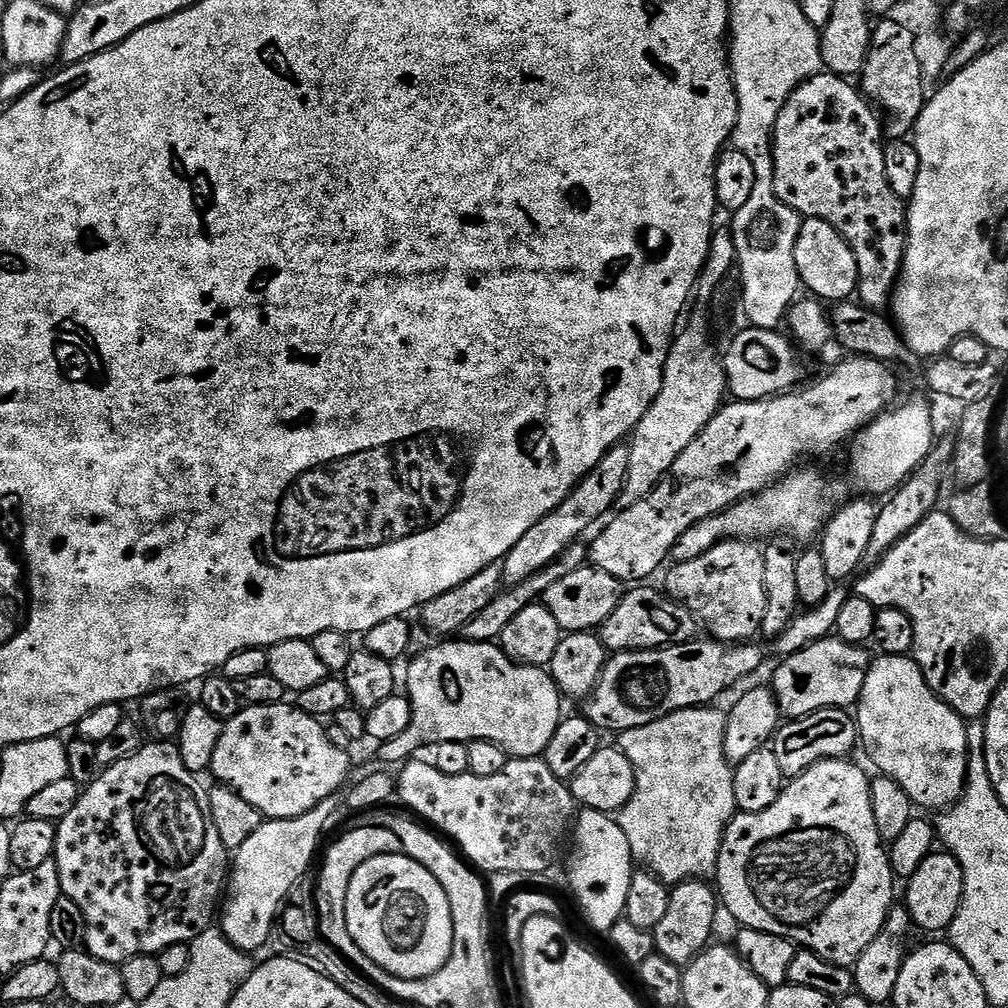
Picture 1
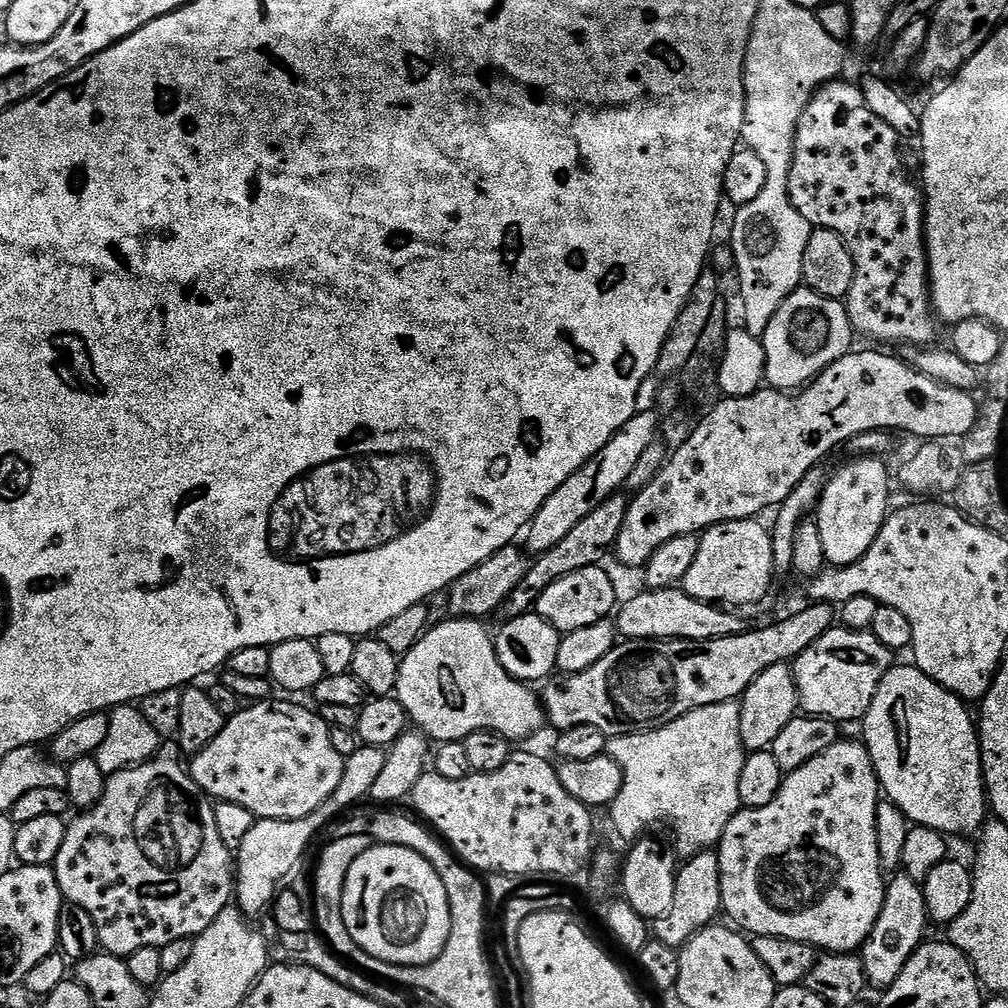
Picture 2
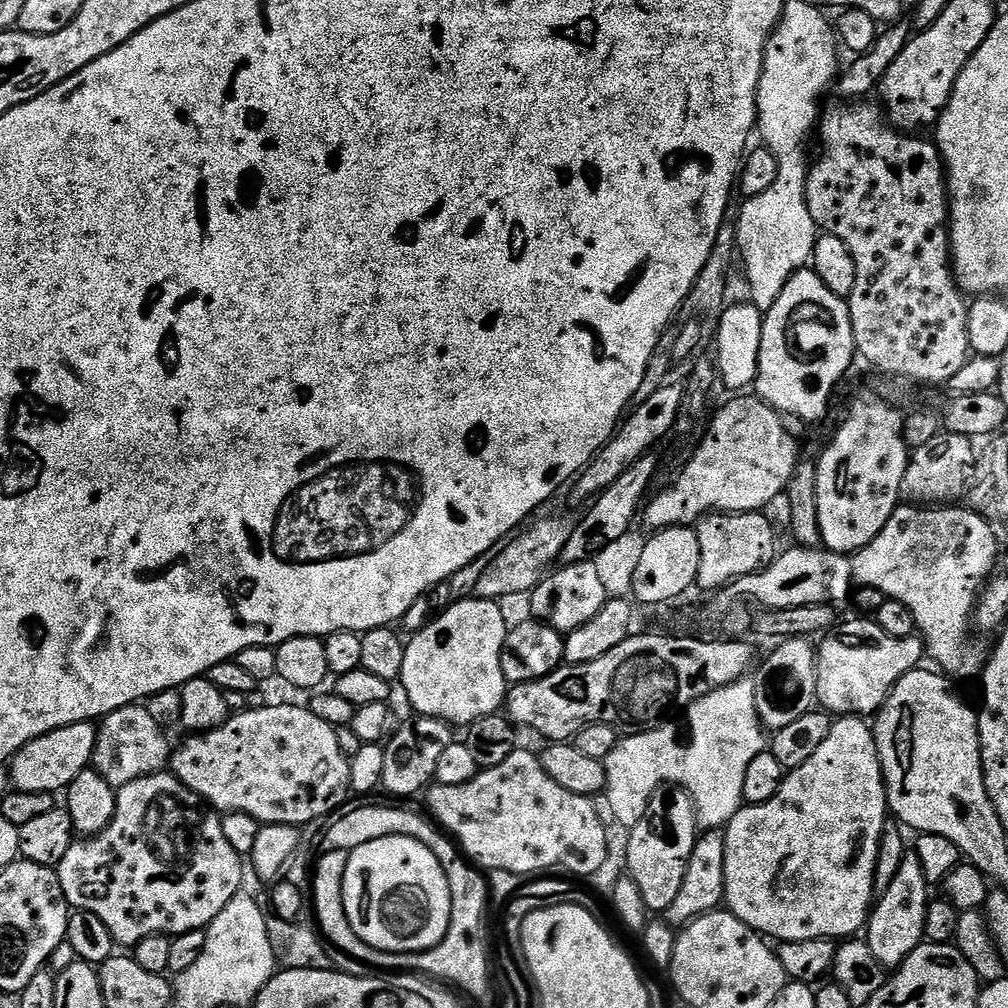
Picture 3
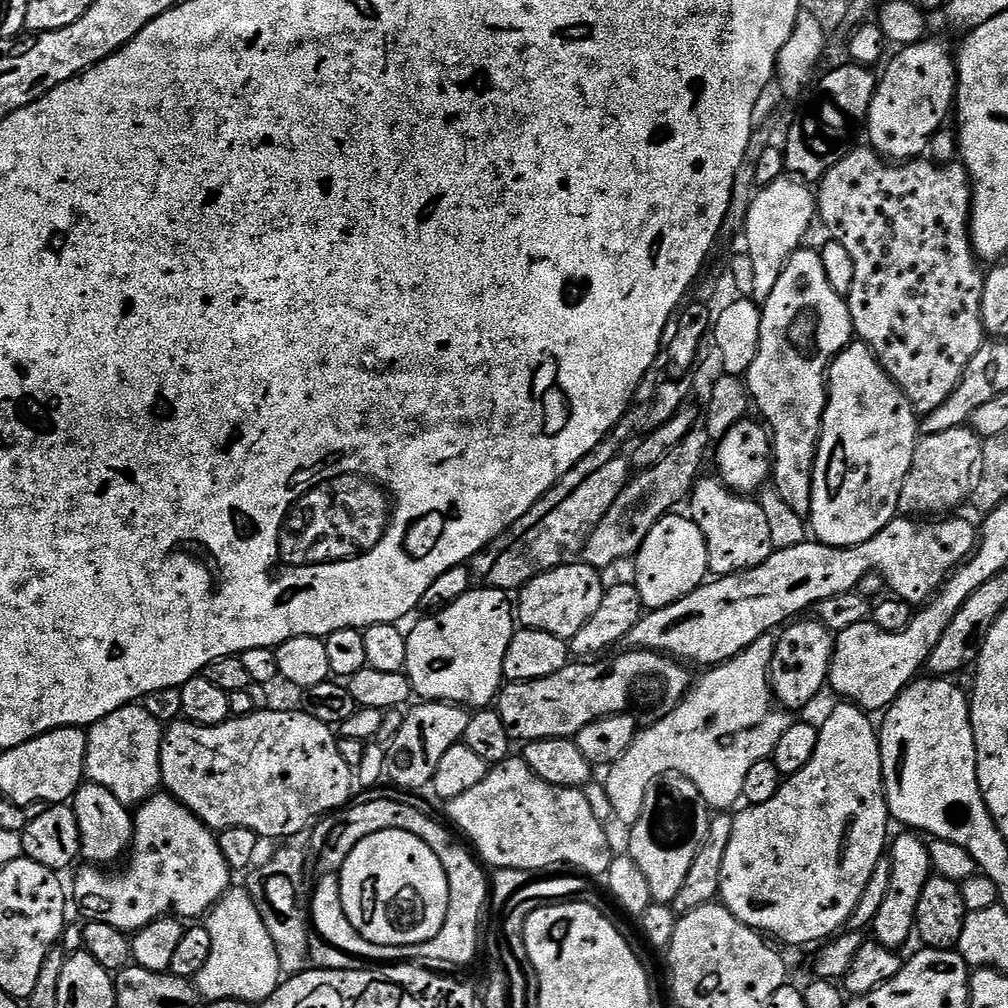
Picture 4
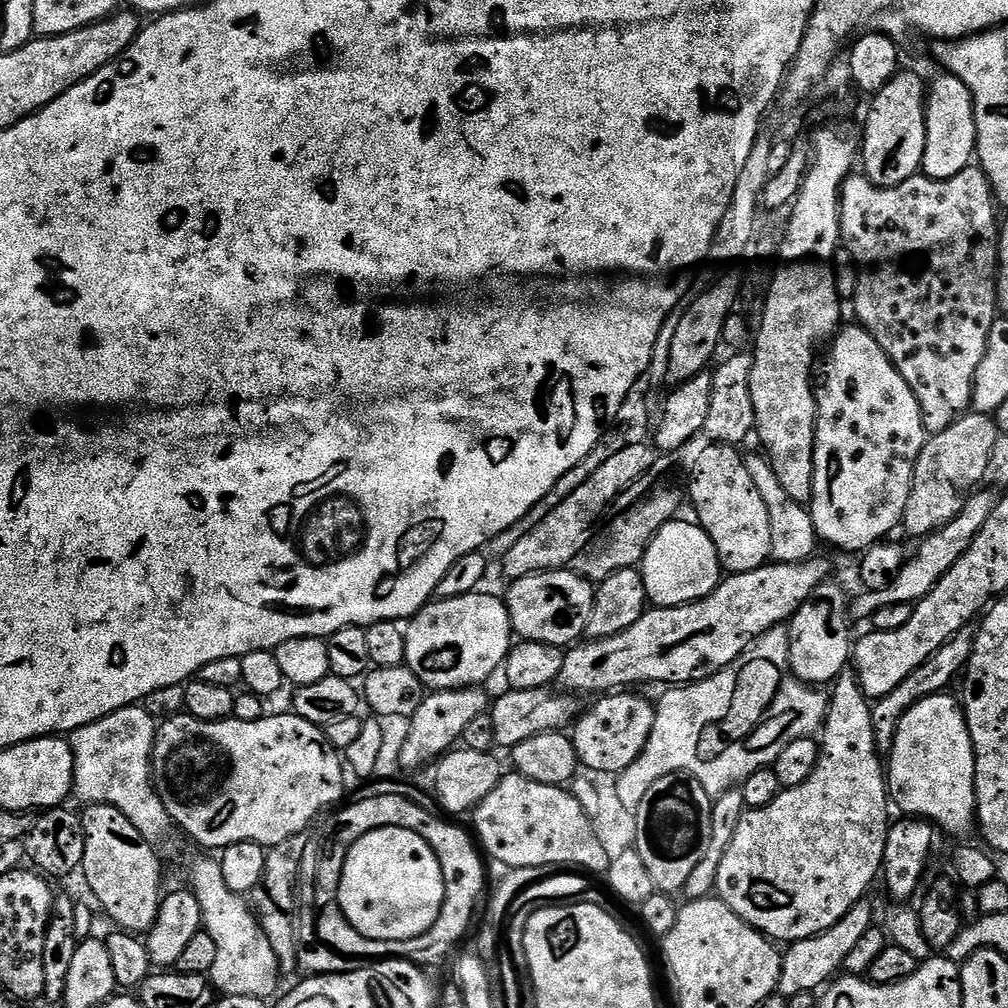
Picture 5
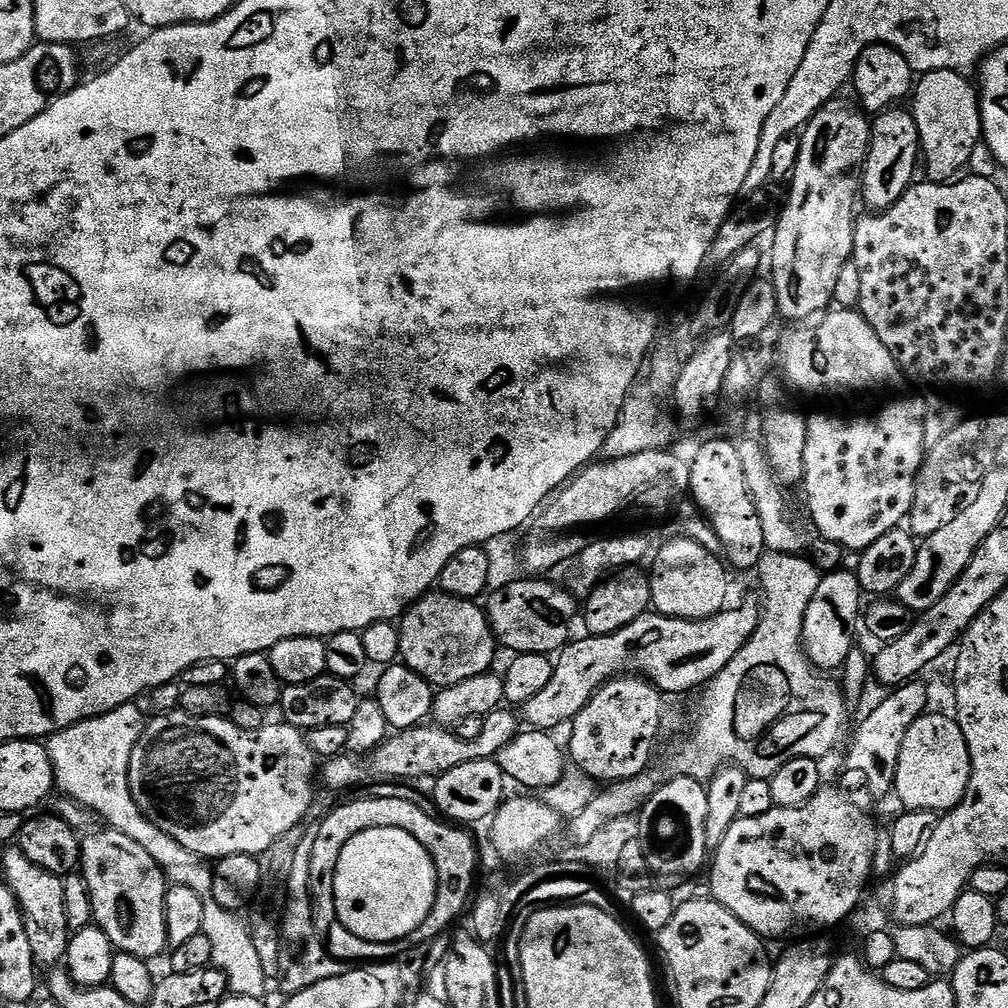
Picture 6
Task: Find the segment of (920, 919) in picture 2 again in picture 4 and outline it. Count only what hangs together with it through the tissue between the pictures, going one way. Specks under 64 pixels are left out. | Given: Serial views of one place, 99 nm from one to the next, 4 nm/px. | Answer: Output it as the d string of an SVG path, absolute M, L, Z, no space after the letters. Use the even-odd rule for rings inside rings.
M904 830L901 833L901 836L897 840L895 837L890 844L892 869L890 887L886 890L886 902L882 902L878 914L872 919L870 925L871 935L878 943L897 950L903 949L902 946L908 939L913 939L919 898L929 877L933 875L927 843L915 831Z

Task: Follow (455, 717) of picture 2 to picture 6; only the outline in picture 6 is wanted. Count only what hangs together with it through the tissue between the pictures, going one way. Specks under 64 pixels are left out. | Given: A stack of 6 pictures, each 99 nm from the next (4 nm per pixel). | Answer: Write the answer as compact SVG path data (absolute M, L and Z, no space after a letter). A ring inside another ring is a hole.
M425 594L403 613L400 630L400 656L403 663L423 673L440 686L457 684L493 667L498 641L487 611L475 599L462 596Z

